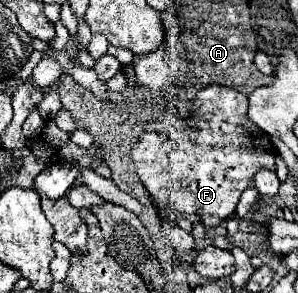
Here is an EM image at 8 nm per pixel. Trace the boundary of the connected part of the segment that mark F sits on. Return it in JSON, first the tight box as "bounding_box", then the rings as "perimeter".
{"bounding_box":[132,84,276,230],"perimeter":[[[218,84],[204,86],[194,94],[188,110],[190,114],[186,118],[186,126],[190,130],[198,130],[198,140],[170,140],[170,136],[166,140],[166,134],[146,132],[138,138],[132,150],[132,162],[136,166],[142,184],[150,194],[172,194],[172,208],[176,210],[176,214],[192,222],[200,220],[208,230],[234,214],[240,194],[246,188],[254,186],[252,178],[256,176],[258,170],[266,168],[276,172],[276,148],[272,156],[272,142],[268,134],[262,134],[262,131],[246,118],[248,98],[234,88],[226,88]]]}

